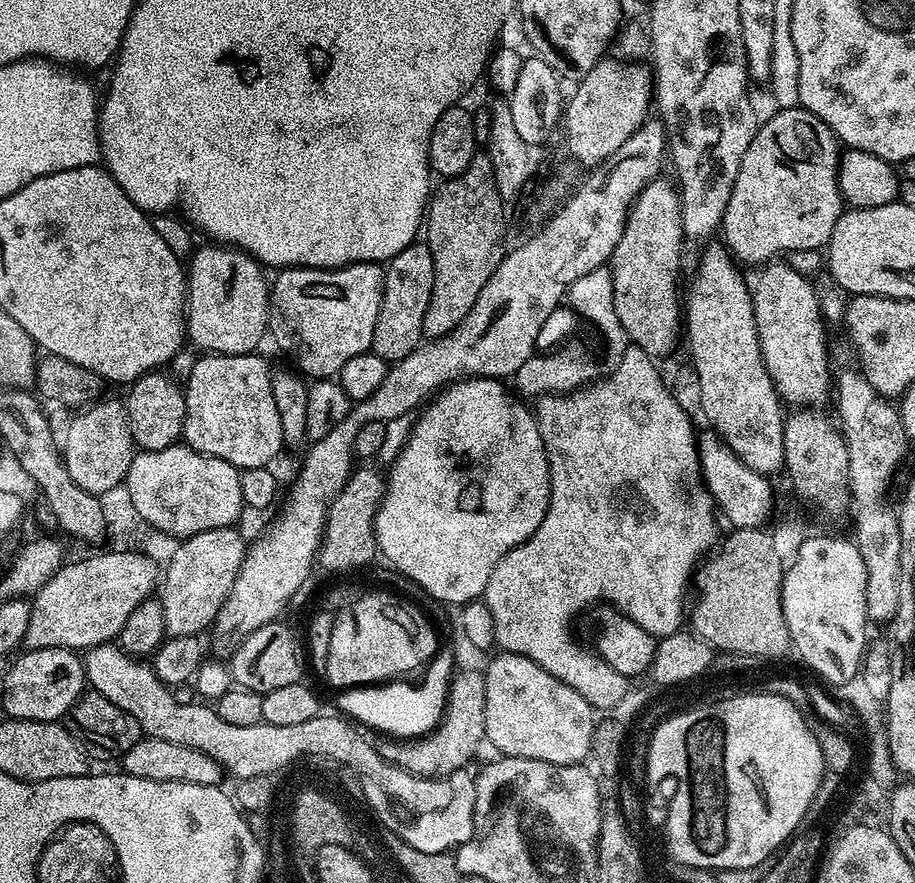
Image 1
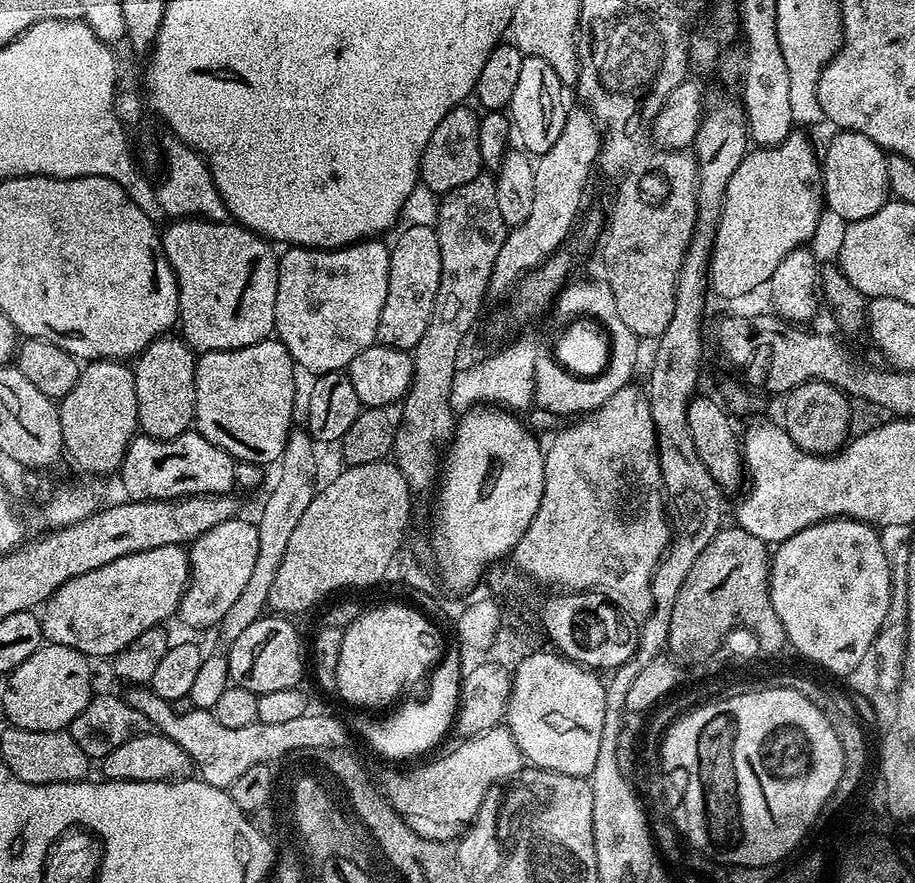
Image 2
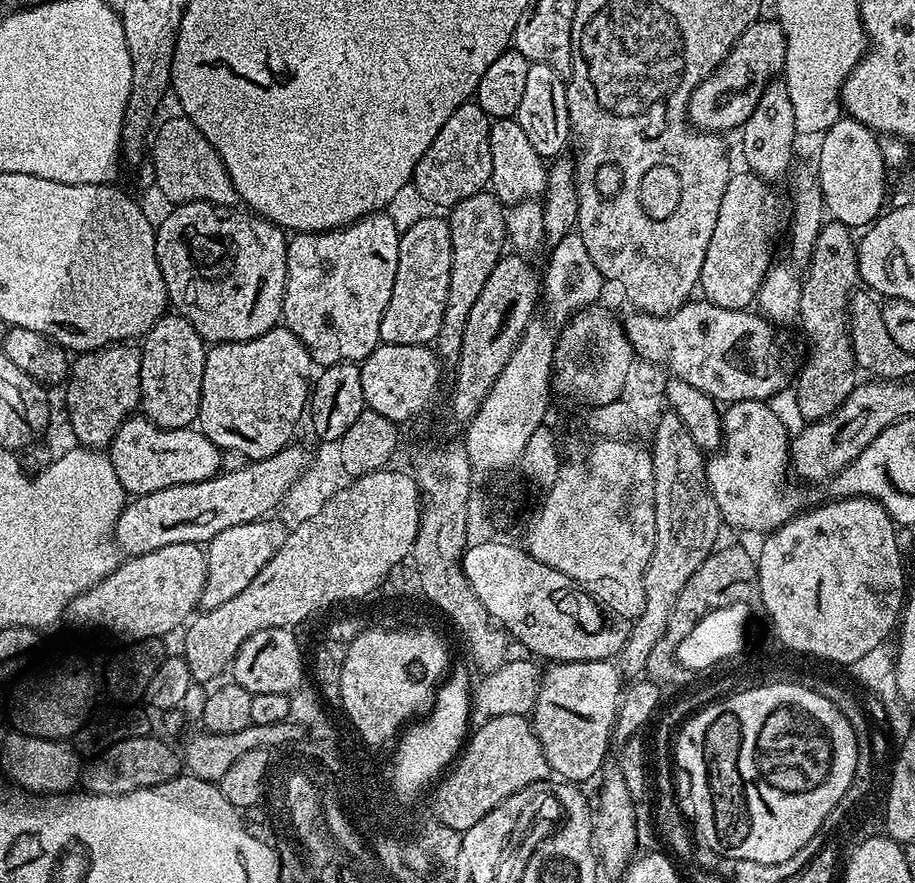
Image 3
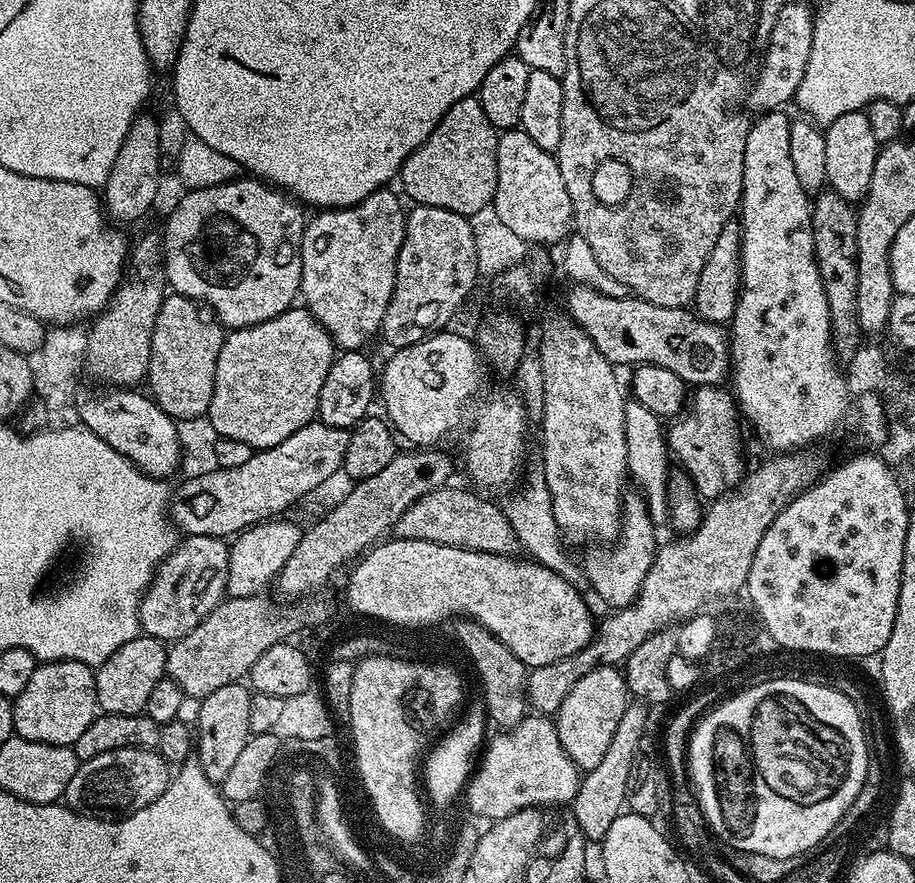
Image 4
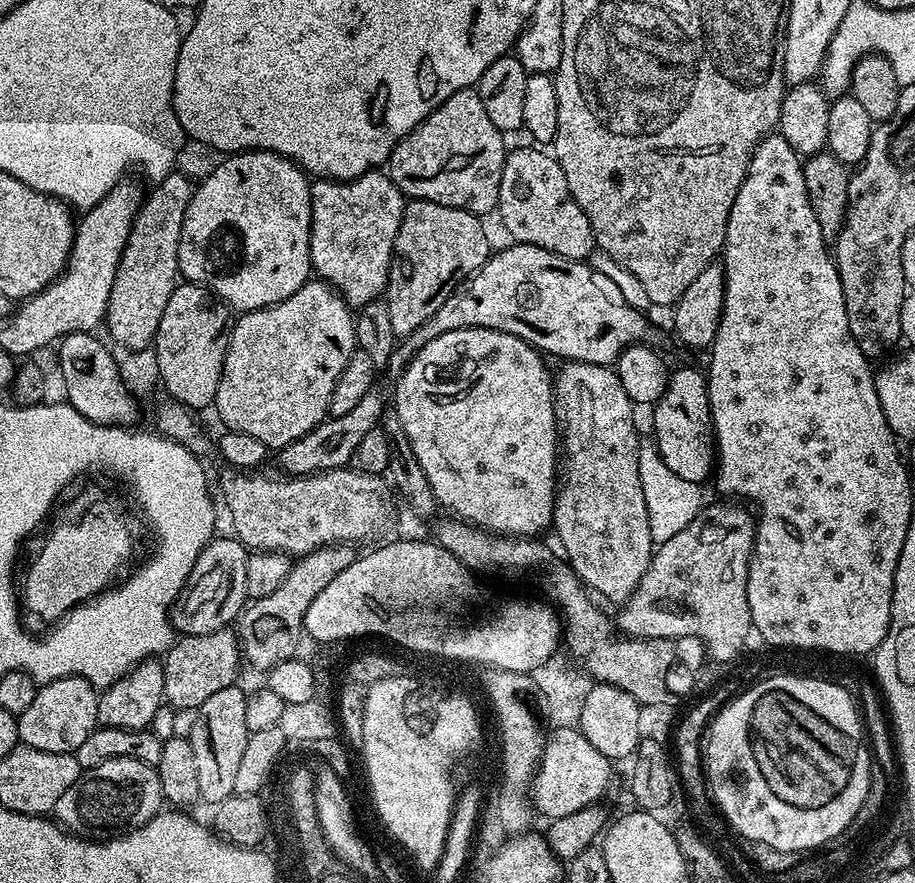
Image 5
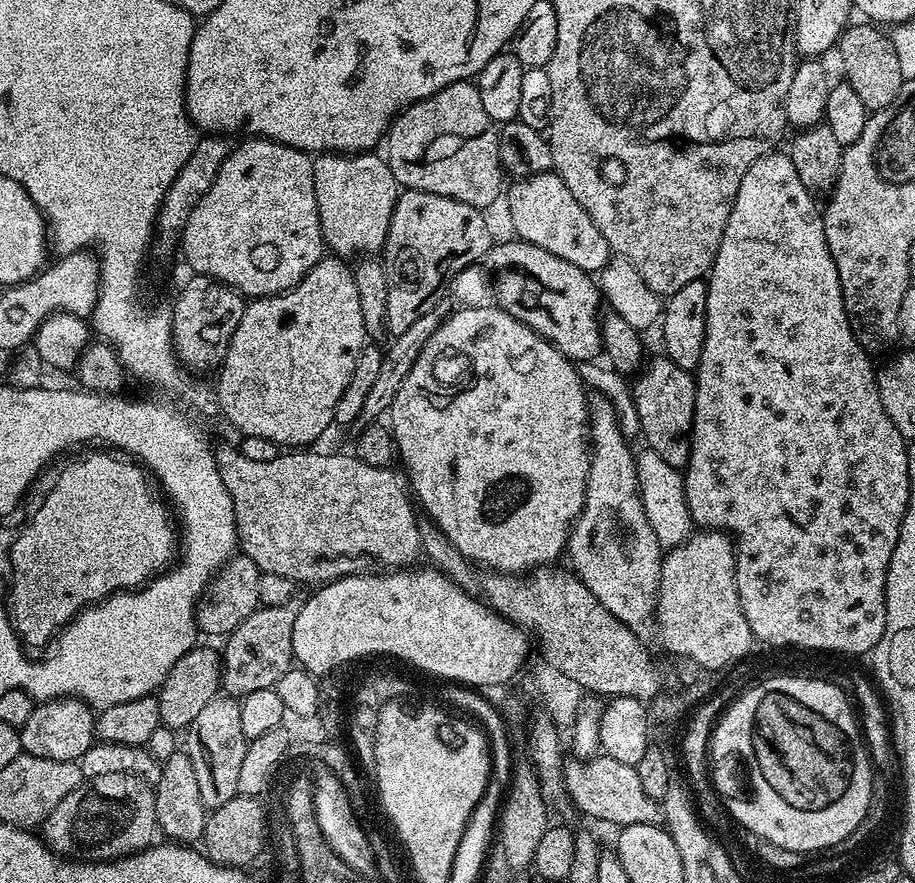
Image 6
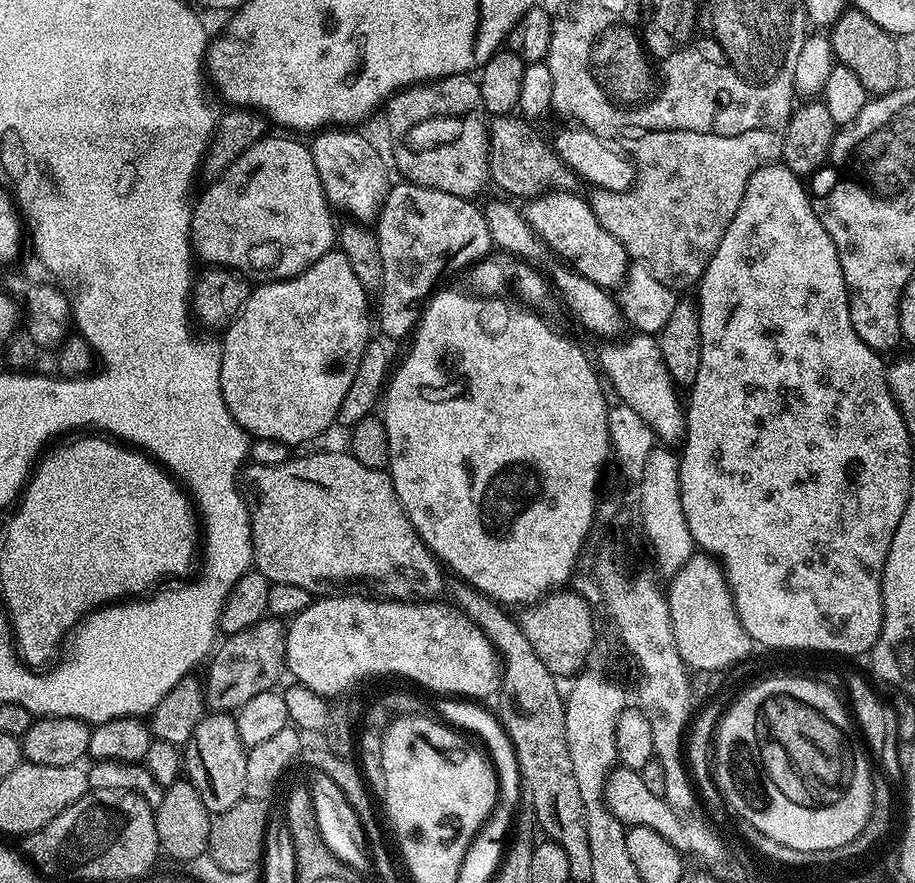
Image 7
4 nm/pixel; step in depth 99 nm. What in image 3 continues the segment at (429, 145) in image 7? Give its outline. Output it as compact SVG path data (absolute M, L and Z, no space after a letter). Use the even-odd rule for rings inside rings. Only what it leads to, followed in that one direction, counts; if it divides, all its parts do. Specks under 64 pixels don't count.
M474 102L458 106L446 126L438 130L434 142L422 154L412 173L411 183L416 184L416 192L428 204L437 204L440 210L450 210L458 202L474 194L485 191L492 179L490 162L490 138L488 126L490 118Z

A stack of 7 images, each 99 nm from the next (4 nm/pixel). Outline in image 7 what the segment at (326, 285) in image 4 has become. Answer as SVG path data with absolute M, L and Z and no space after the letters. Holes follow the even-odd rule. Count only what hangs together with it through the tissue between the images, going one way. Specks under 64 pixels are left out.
M332 126L317 131L311 137L314 166L318 166L318 178L329 204L337 209L349 208L359 221L372 222L379 216L384 199L388 196L390 179L388 180L388 172L384 169L384 160L380 157L379 150L362 133L347 130L344 126Z

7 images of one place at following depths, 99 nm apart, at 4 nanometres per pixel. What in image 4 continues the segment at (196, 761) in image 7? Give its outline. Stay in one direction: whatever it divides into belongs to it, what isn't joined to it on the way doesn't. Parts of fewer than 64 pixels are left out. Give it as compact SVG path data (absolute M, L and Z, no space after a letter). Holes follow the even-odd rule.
M243 683L222 686L214 690L205 700L199 701L200 713L194 723L194 744L198 749L198 759L204 768L204 776L213 782L222 782L226 774L230 774L230 766L238 754L242 754L242 746L246 746L250 730L250 698L252 692Z

